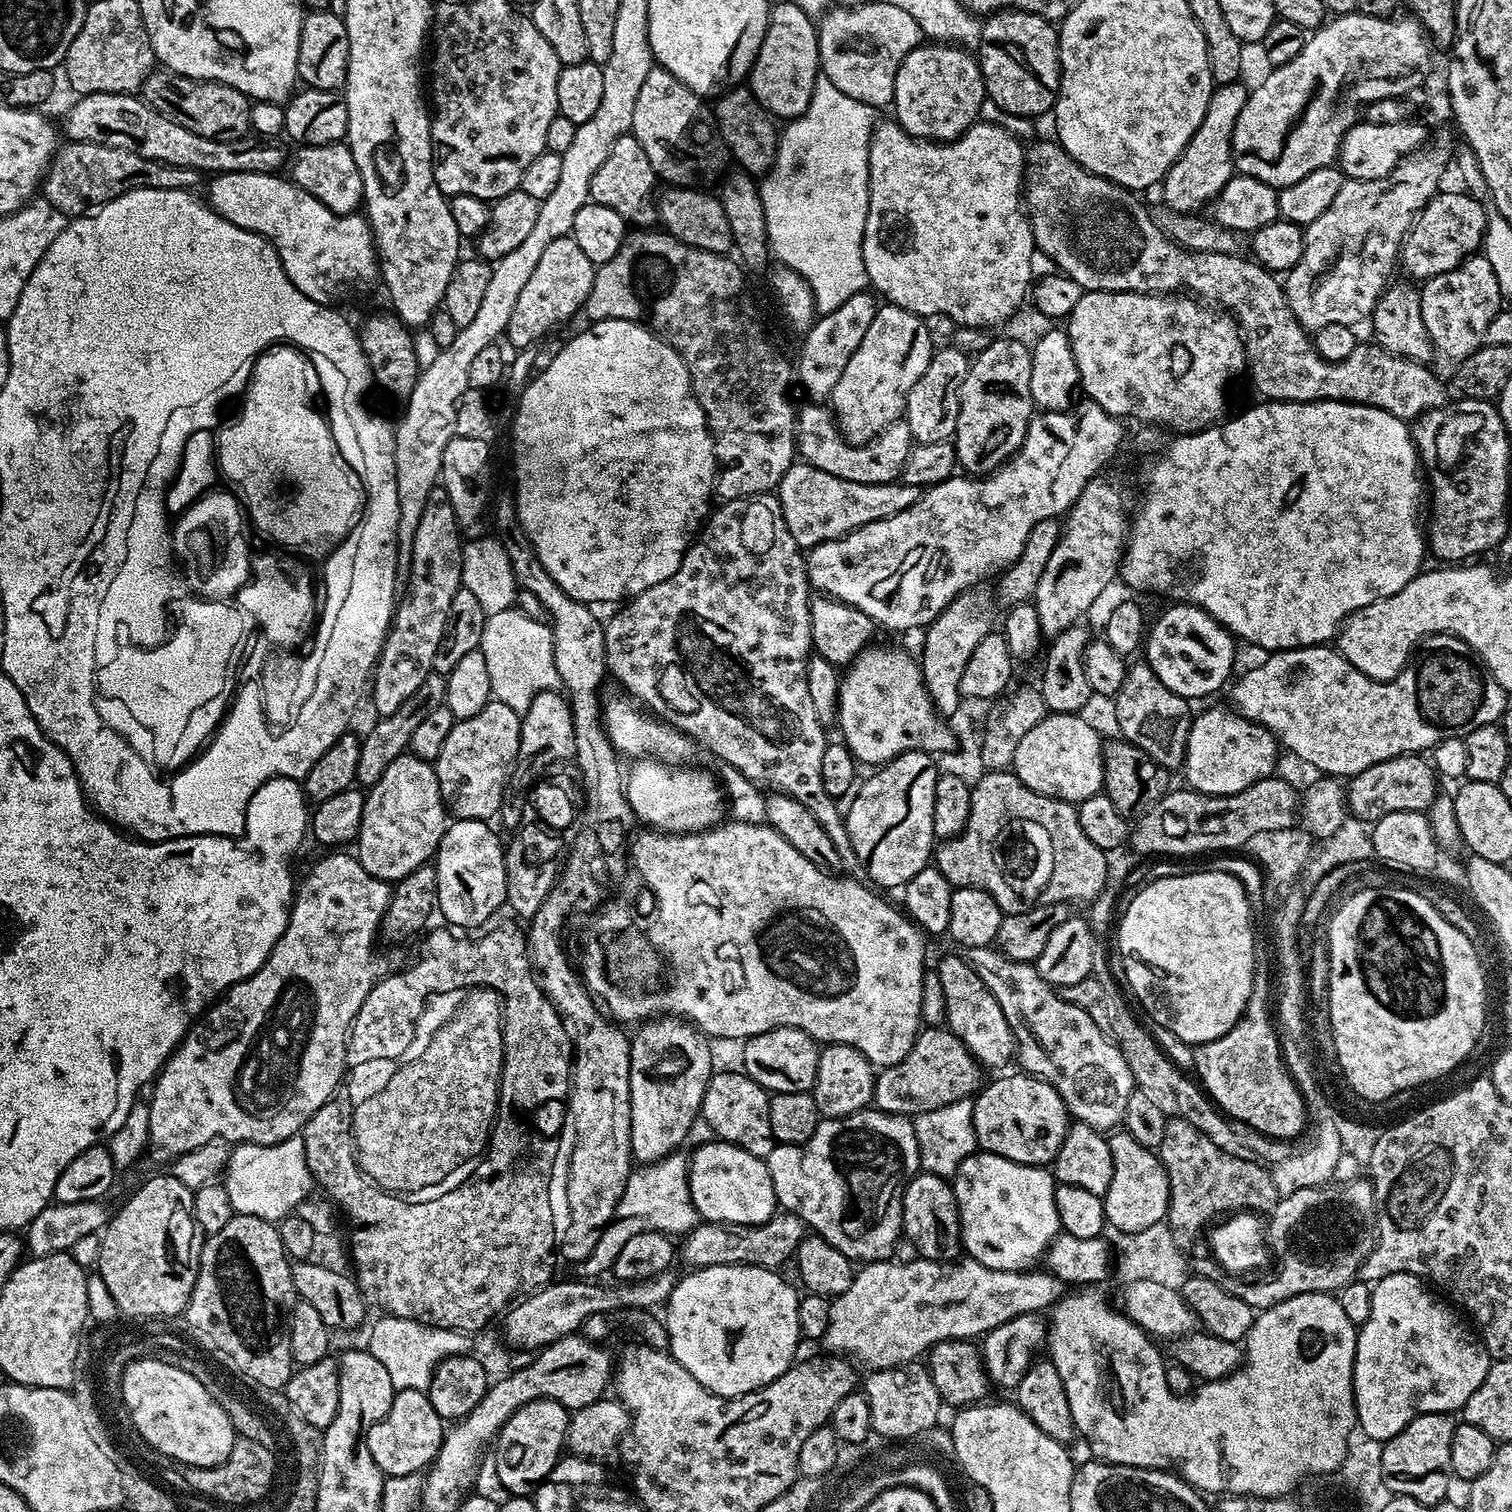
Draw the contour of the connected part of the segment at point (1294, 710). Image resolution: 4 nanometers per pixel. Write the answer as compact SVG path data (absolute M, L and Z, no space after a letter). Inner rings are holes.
M1457 636L1426 637L1407 666L1392 680L1372 680L1350 666L1344 655L1332 646L1291 648L1263 658L1261 664L1254 665L1236 685L1231 685L1231 707L1247 720L1268 728L1302 763L1326 776L1351 778L1395 756L1427 753L1447 736L1469 736L1478 726L1497 723L1506 707L1505 701L1500 701L1500 683L1491 678L1476 680L1478 657Z

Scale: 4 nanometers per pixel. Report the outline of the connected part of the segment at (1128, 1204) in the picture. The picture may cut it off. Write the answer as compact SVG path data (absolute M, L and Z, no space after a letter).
M1116 1130L1108 1136L1110 1158L1114 1158L1114 1178L1110 1178L1110 1190L1102 1198L1104 1219L1110 1226L1126 1232L1144 1231L1148 1226L1162 1223L1168 1214L1170 1186L1168 1175L1159 1155L1153 1149L1142 1146L1127 1130Z

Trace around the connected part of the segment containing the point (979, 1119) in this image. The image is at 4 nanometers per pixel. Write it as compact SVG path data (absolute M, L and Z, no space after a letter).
M1027 1074L1019 1075L1004 1076L993 1084L985 1083L976 1093L972 1100L972 1121L976 1143L983 1151L1006 1158L1010 1162L1037 1166L1051 1165L1070 1127L1068 1107L1062 1102L1058 1090L1054 1090L1054 1086L1050 1086L1045 1080Z

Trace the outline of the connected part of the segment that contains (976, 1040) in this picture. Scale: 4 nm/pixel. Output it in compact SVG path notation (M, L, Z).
M963 955L944 956L940 965L935 965L938 982L944 995L944 1018L947 1027L967 1046L973 1056L985 1069L1000 1068L1008 1059L1017 1055L1016 1039L1010 1030L1010 1022L1006 1022L1006 1014L1002 1014L1002 1006L986 990L982 978L974 974L974 970Z

